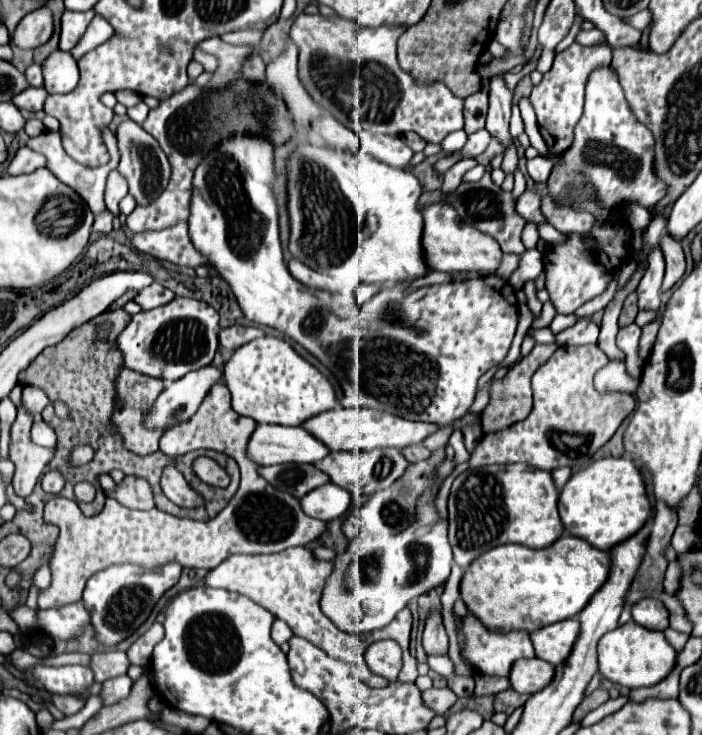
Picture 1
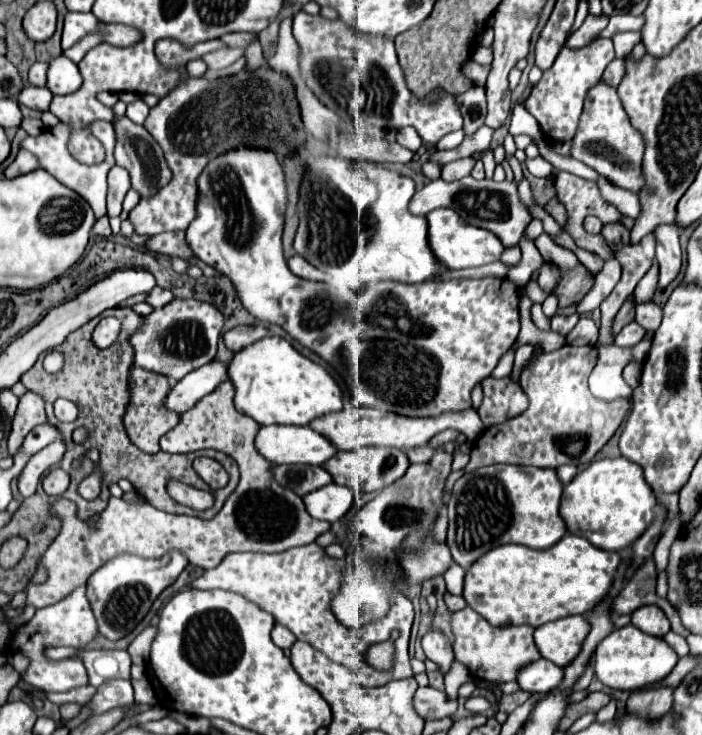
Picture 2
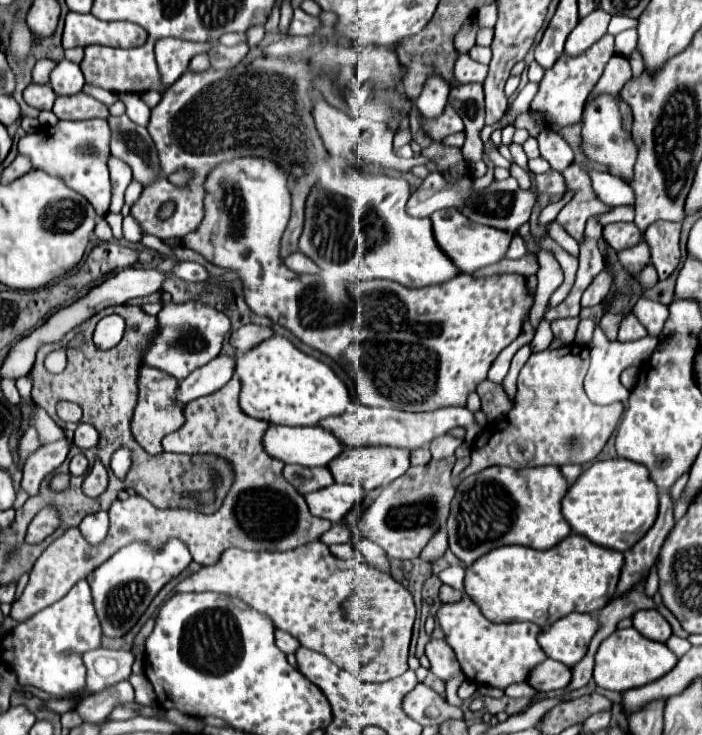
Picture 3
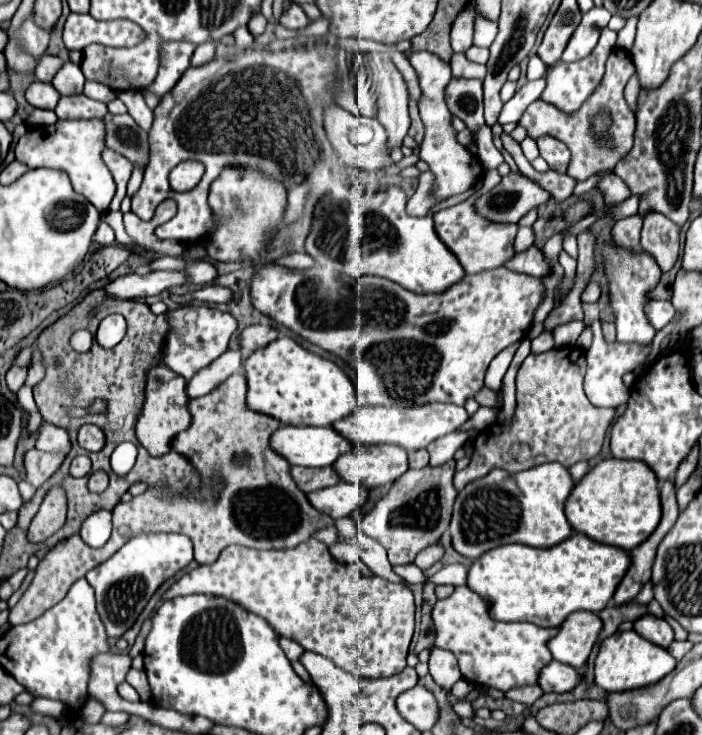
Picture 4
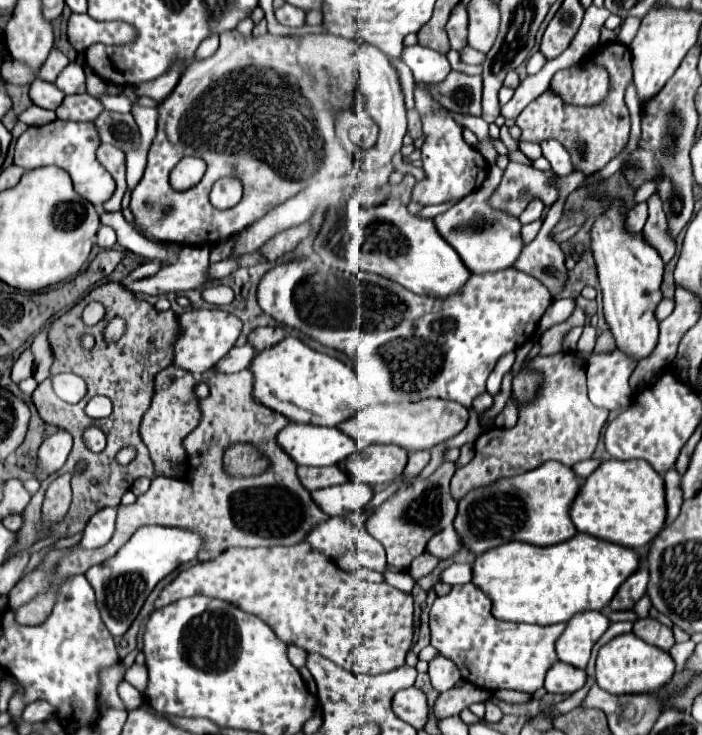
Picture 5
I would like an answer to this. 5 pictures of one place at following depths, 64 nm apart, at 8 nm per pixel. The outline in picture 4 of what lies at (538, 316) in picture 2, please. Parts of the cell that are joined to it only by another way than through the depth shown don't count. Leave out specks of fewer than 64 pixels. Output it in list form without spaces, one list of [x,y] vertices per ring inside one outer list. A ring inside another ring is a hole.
[[[546,330],[532,340],[532,352],[544,352],[544,350],[550,350],[552,346],[554,346],[552,332],[546,332]]]

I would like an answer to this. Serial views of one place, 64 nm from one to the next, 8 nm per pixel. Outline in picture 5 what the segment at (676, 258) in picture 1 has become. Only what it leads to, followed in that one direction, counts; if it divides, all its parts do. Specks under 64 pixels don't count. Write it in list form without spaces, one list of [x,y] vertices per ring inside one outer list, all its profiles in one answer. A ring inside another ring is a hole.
[[[652,194],[648,200],[648,220],[644,224],[644,240],[660,254],[664,264],[668,264],[674,258],[676,242],[668,232],[668,220],[662,212],[662,204],[656,194]]]

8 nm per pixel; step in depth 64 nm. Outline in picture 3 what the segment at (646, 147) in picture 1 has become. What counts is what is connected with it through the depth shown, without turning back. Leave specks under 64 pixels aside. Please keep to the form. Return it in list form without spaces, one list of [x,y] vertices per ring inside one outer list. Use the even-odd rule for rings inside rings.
[[[598,94],[594,100],[590,100],[582,114],[582,132],[580,132],[580,150],[590,162],[598,162],[608,168],[612,176],[618,176],[626,184],[632,182],[634,176],[634,164],[638,156],[638,148],[634,144],[634,138],[628,130],[622,126],[622,114],[618,108],[618,102],[610,94]]]

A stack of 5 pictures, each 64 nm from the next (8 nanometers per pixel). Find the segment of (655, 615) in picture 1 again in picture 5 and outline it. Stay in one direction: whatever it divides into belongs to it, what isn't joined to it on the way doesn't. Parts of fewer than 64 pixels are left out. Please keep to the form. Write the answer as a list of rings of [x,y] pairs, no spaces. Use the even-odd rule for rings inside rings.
[[[650,616],[648,618],[640,618],[640,620],[634,622],[634,634],[638,638],[642,638],[644,642],[648,642],[652,646],[658,646],[662,650],[668,650],[674,644],[672,630],[668,626],[664,626],[664,624],[660,624],[658,620],[650,618]]]

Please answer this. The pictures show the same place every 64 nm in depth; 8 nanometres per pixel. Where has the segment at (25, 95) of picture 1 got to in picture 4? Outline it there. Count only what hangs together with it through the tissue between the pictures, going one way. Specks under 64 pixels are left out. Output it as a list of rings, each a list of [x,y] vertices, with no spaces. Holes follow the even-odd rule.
[[[32,82],[26,90],[26,100],[34,106],[34,108],[44,108],[44,110],[54,110],[60,94],[52,88],[52,84],[44,84],[44,82]]]

